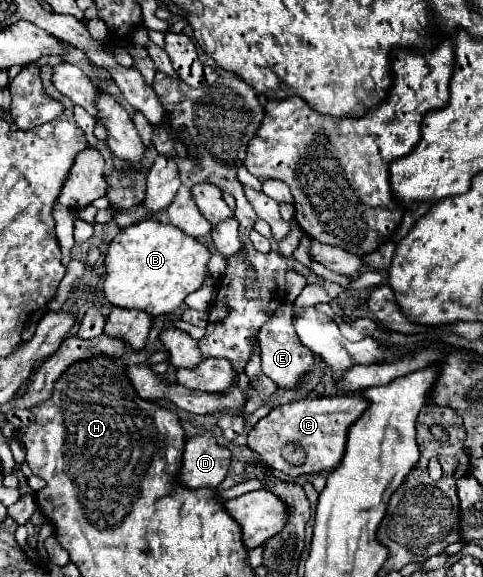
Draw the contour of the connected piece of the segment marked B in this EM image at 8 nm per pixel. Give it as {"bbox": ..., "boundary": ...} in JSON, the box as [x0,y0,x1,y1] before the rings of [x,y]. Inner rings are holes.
{"bbox":[103,220,209,316],"boundary":[[[143,220],[123,228],[115,240],[111,240],[105,258],[107,280],[103,292],[115,306],[145,310],[151,316],[169,314],[183,304],[187,294],[205,284],[209,258],[209,248],[201,240],[187,236],[181,228],[157,220]]]}

